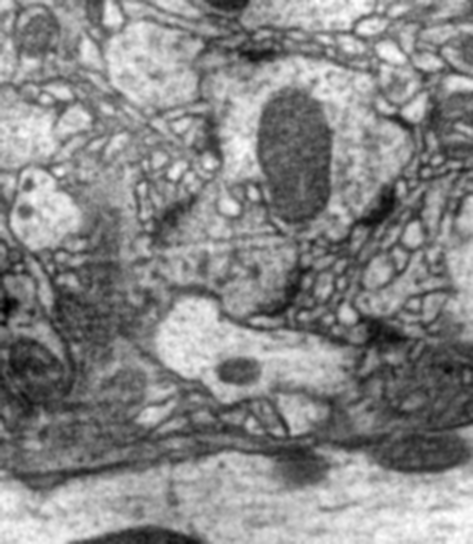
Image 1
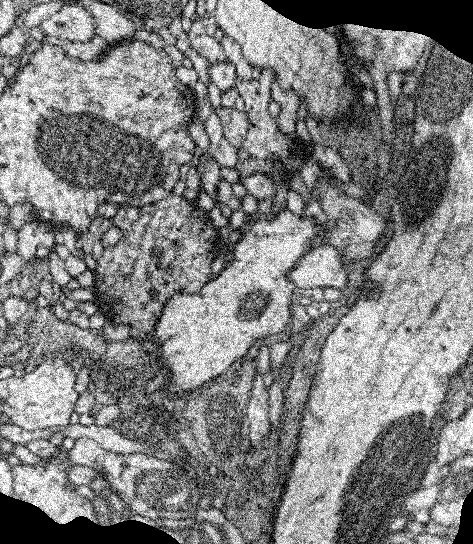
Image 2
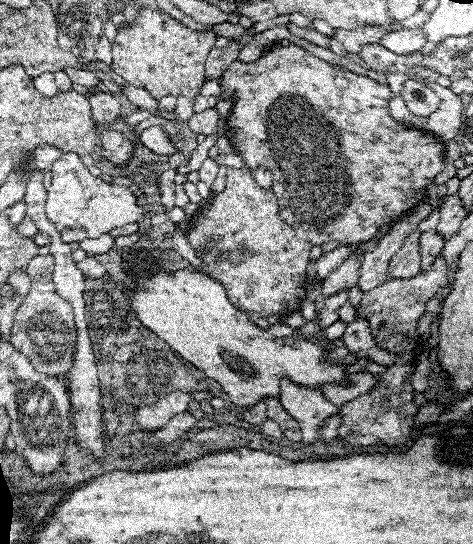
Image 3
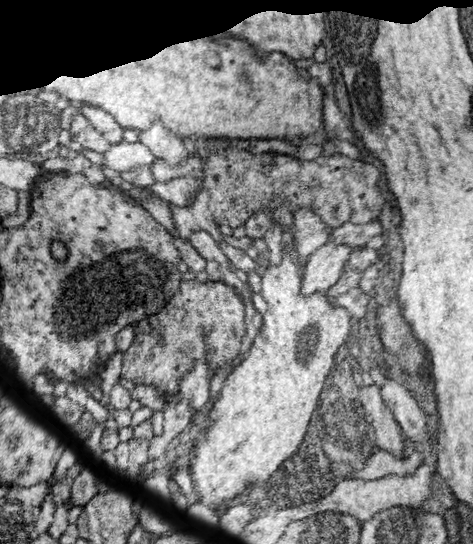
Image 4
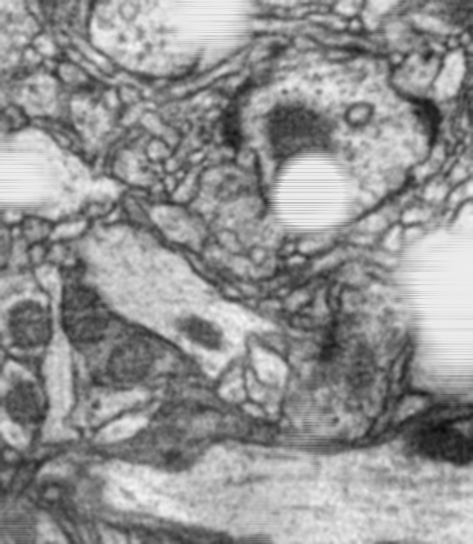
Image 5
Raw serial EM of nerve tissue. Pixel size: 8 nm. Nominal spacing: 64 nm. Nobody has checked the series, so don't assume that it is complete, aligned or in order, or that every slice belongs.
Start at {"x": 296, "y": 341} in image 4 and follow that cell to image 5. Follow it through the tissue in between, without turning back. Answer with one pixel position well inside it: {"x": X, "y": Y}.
{"x": 150, "y": 285}

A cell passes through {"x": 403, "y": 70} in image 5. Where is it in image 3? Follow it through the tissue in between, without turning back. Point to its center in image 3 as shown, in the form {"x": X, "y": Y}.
{"x": 422, "y": 101}

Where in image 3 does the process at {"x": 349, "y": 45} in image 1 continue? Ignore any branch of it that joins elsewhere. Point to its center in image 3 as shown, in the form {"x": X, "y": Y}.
{"x": 377, "y": 57}

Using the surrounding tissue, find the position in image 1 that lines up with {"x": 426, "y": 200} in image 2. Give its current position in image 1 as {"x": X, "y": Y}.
{"x": 419, "y": 459}

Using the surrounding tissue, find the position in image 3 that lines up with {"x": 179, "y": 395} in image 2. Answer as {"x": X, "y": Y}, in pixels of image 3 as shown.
{"x": 144, "y": 317}

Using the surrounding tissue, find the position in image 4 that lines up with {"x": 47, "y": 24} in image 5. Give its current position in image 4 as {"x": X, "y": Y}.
{"x": 37, "y": 527}

